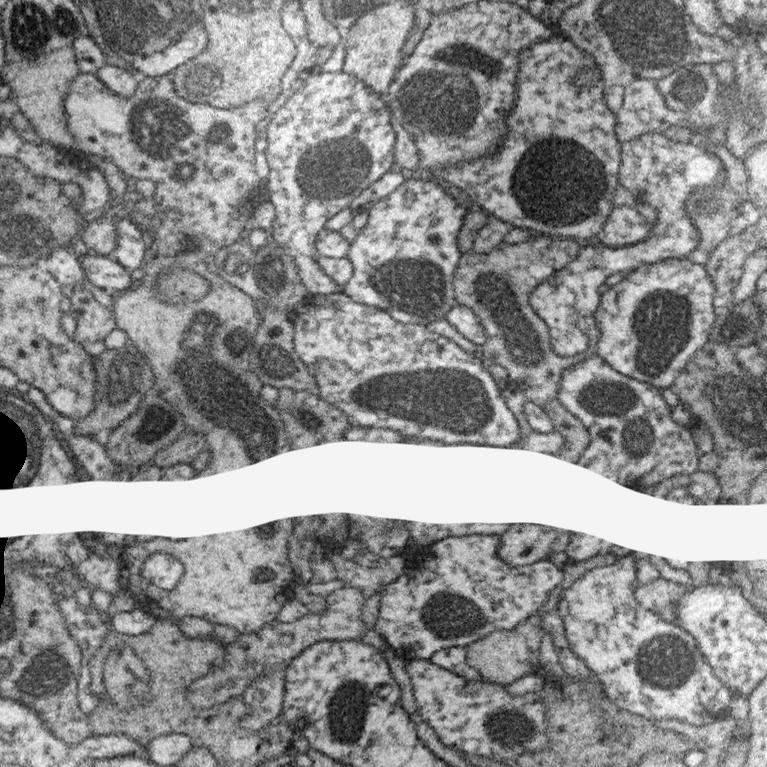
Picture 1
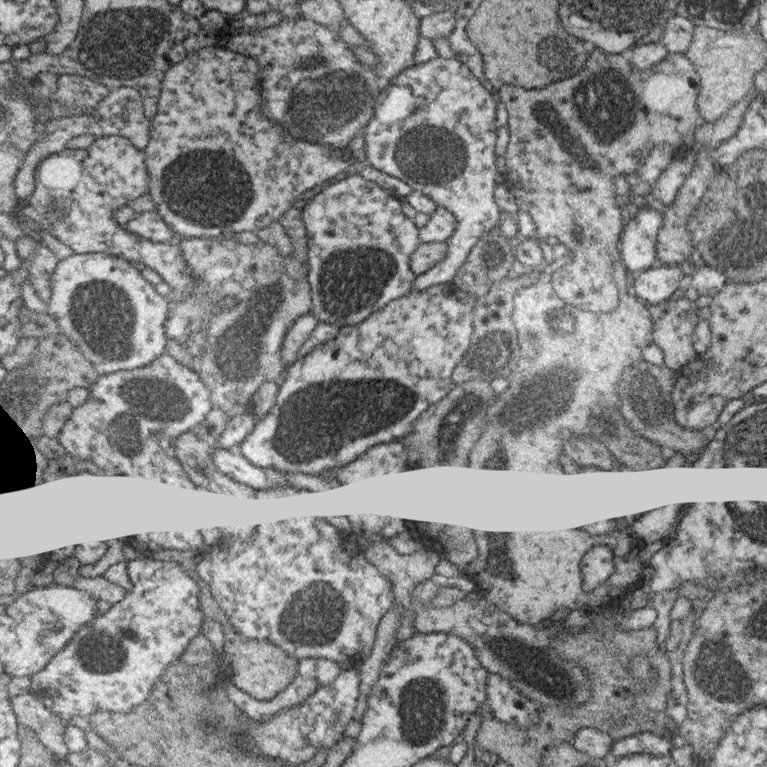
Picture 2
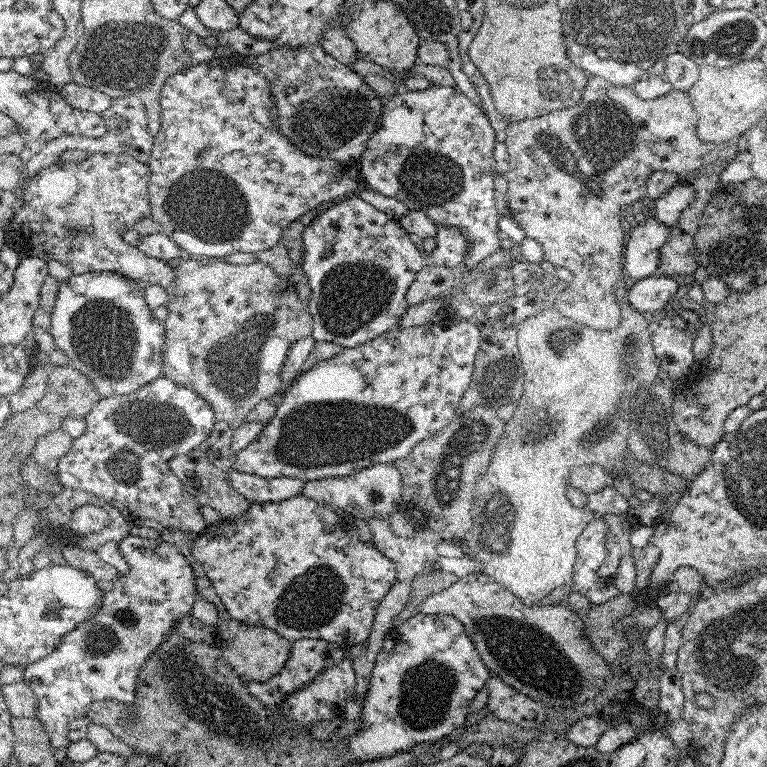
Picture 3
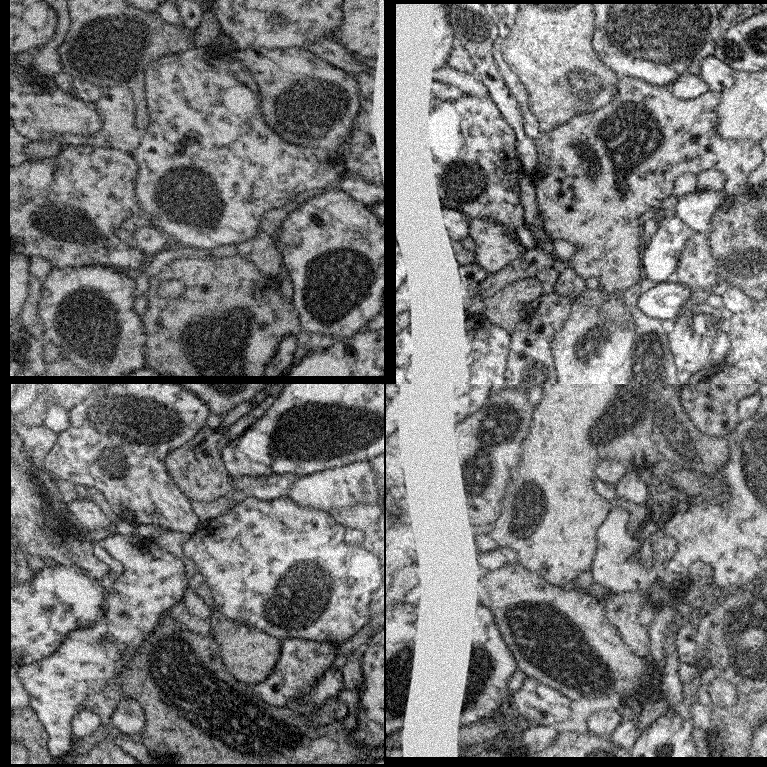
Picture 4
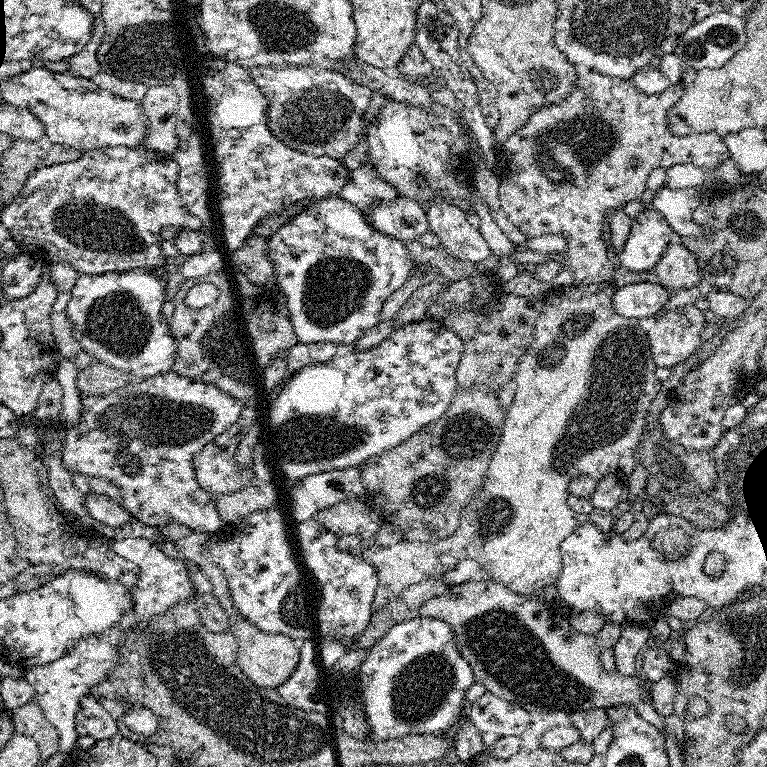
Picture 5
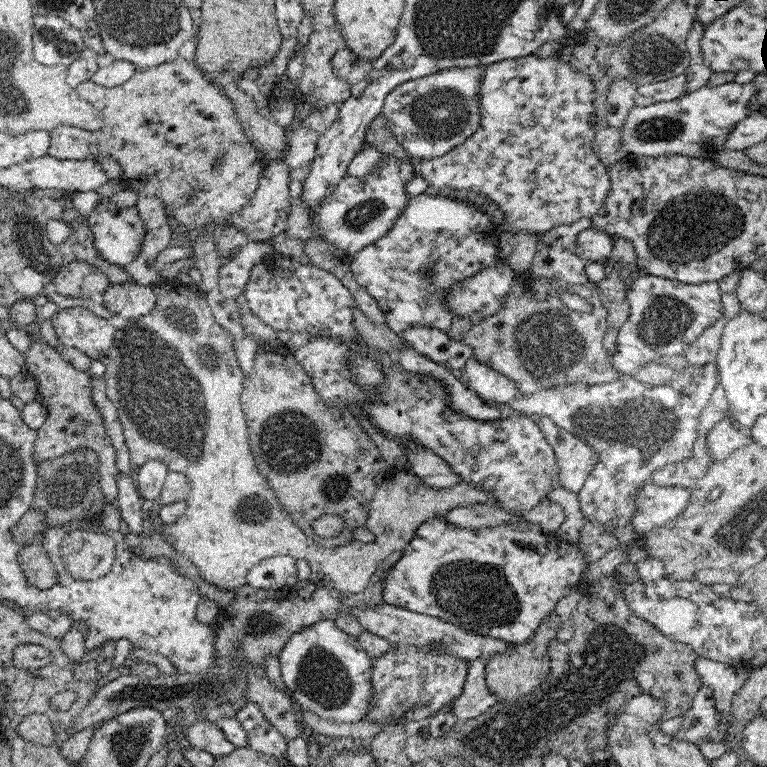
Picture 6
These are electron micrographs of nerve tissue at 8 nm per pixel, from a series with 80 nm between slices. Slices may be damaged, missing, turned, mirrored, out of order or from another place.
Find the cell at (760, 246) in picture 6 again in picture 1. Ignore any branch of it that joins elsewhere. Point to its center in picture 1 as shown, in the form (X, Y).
(658, 172)

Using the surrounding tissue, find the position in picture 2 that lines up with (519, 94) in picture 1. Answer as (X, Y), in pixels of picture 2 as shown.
(247, 107)

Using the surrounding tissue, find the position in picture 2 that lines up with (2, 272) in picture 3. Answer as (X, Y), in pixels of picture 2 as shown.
(1, 252)

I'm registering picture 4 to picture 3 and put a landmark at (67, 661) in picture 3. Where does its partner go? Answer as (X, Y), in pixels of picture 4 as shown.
(67, 658)

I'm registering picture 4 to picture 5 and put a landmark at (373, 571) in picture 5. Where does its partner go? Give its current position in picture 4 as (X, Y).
(376, 564)

